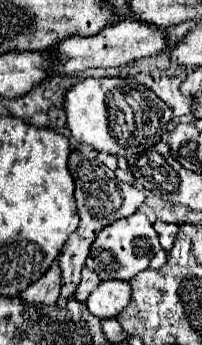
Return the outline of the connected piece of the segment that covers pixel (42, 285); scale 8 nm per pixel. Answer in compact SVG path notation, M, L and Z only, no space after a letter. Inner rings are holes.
M53 260L49 272L45 272L35 284L23 290L21 298L29 304L49 304L53 306L61 294L63 278L61 278L61 266L59 260Z

